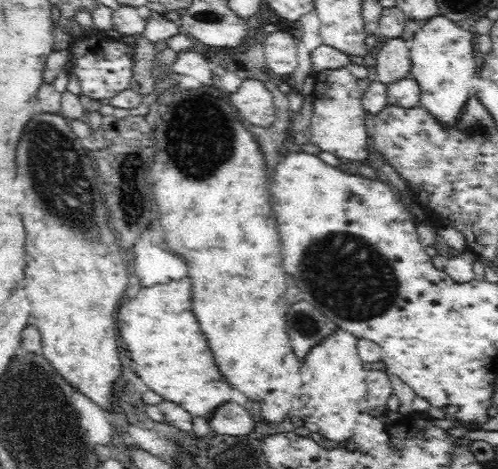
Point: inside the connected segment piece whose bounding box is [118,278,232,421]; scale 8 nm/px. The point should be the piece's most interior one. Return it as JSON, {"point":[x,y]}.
{"point":[167,353]}

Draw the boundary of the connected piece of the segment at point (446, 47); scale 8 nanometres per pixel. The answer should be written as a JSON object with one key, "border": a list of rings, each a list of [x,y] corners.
{"border":[[[439,14],[414,33],[409,45],[409,78],[418,86],[418,103],[443,128],[453,128],[473,94],[475,82],[474,34]]]}

